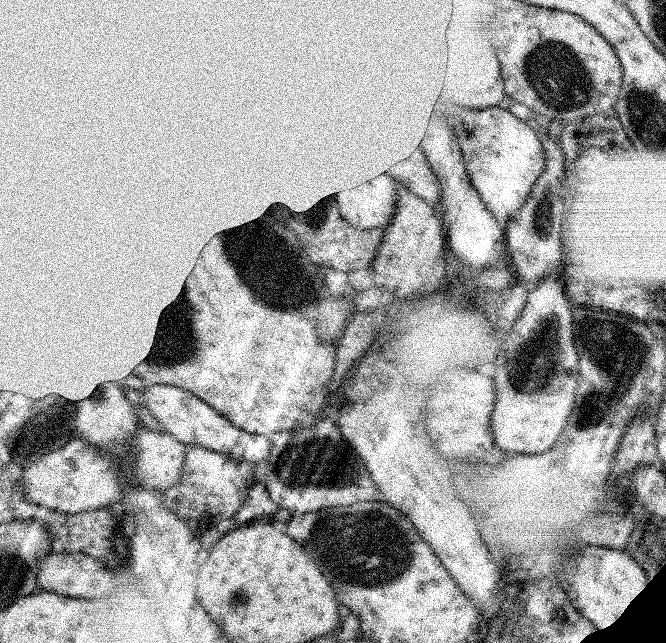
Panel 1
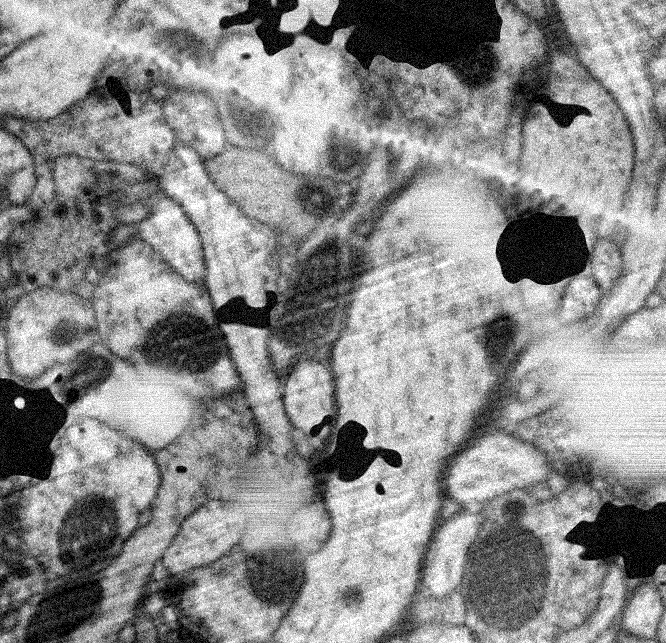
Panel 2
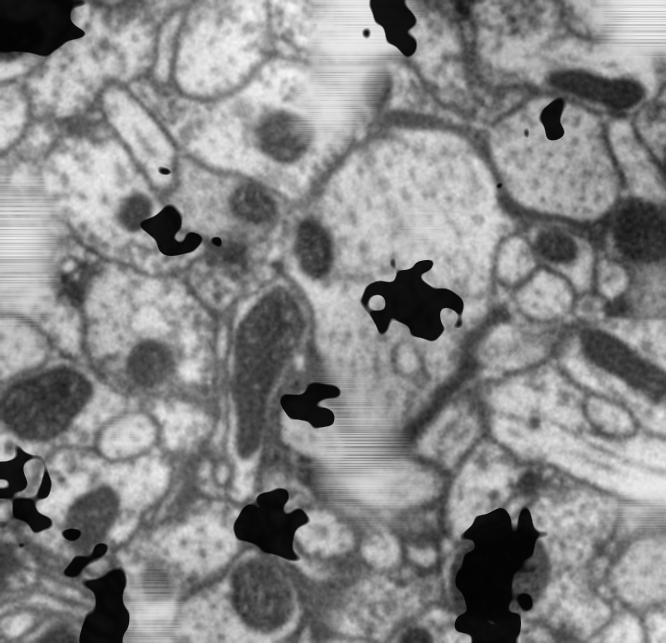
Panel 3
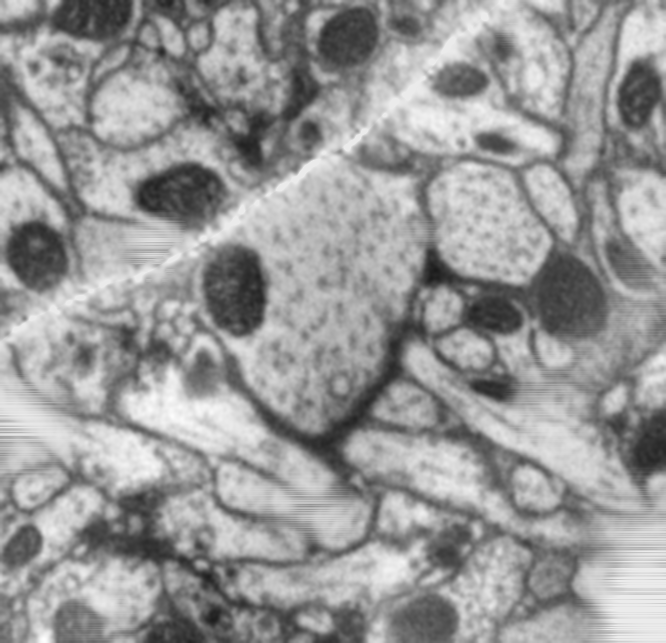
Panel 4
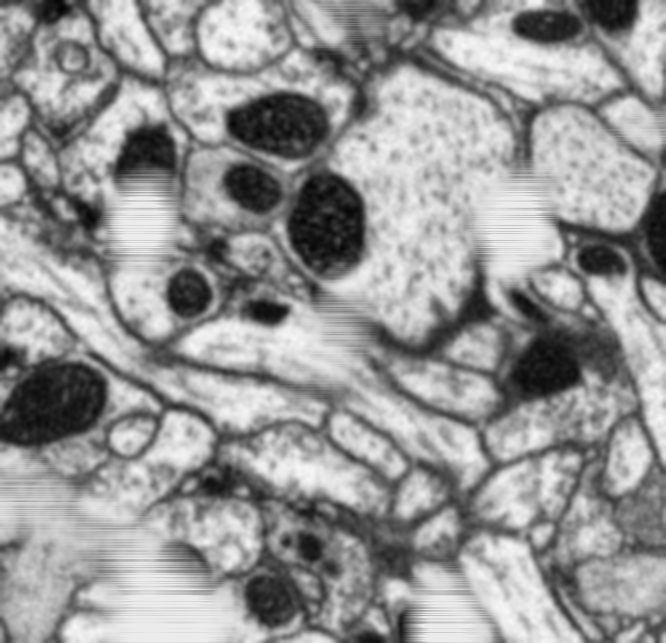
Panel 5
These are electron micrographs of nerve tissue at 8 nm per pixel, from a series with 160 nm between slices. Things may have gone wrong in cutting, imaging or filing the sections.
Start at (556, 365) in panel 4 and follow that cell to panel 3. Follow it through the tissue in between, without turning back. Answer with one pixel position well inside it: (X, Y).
(611, 282)

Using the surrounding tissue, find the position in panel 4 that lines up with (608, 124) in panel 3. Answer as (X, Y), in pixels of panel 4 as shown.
(542, 186)

